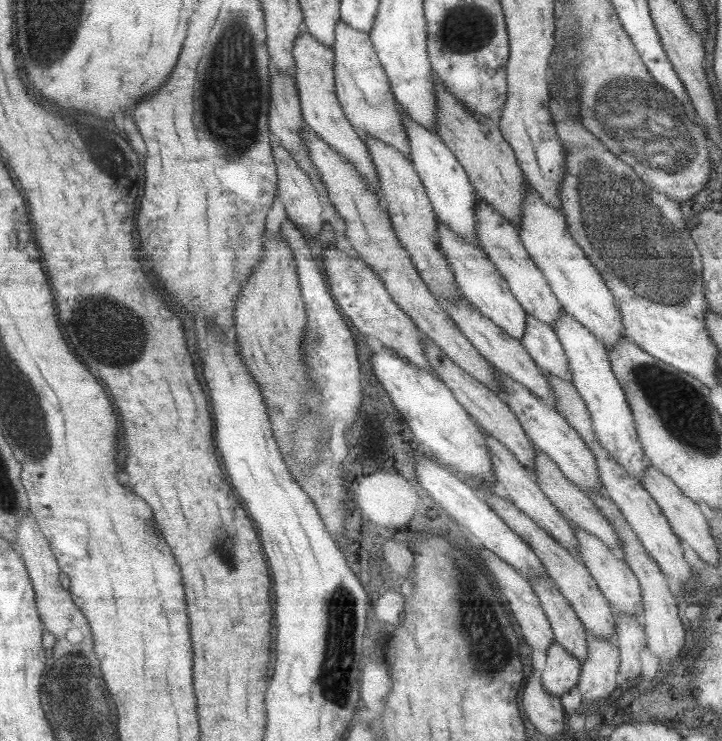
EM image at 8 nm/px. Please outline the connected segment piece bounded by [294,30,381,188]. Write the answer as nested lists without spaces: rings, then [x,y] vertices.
[[[304,30],[302,36],[296,40],[294,55],[298,61],[296,80],[298,88],[300,88],[305,119],[309,126],[320,134],[320,138],[330,142],[330,146],[334,150],[338,150],[344,158],[348,158],[358,168],[362,178],[368,184],[374,184],[372,188],[378,188],[381,186],[381,178],[376,161],[374,161],[374,155],[372,155],[362,132],[354,126],[352,120],[346,115],[345,106],[338,96],[336,51],[326,46],[324,42],[320,42],[318,36],[314,36],[312,32]]]

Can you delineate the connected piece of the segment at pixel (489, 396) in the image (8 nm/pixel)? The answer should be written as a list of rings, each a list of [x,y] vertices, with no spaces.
[[[422,332],[422,339],[425,340],[428,353],[428,359],[432,361],[434,369],[438,371],[438,376],[447,383],[453,390],[453,393],[462,403],[467,411],[476,420],[477,424],[492,438],[498,439],[502,442],[508,450],[511,450],[515,458],[525,466],[529,471],[534,470],[537,448],[531,441],[531,438],[524,432],[518,417],[514,415],[514,411],[510,409],[510,405],[505,400],[498,396],[497,392],[490,390],[484,383],[480,383],[476,378],[467,372],[463,367],[458,366],[457,363],[450,358],[450,355],[444,351],[438,344],[431,340],[428,334]]]

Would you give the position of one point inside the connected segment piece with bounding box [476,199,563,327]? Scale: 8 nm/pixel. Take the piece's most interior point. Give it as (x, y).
(499, 238)

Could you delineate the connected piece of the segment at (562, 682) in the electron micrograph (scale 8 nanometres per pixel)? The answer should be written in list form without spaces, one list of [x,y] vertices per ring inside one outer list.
[[[554,642],[548,648],[545,666],[540,680],[548,694],[560,698],[562,694],[576,688],[580,680],[581,664],[576,660],[576,656],[572,656],[560,646],[560,642]]]

